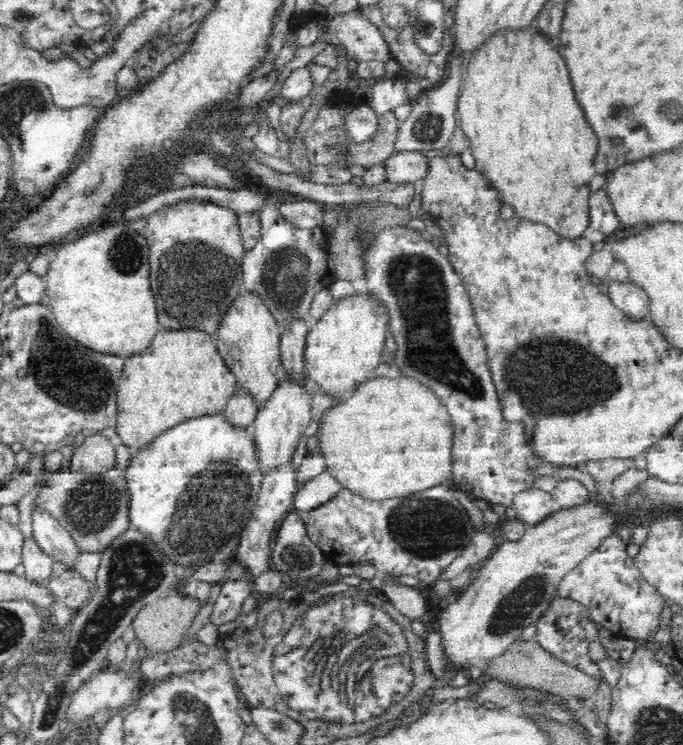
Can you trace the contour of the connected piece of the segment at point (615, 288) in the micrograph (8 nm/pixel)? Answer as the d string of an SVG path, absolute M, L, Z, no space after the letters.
M630 280L626 282L610 281L608 286L608 296L618 310L634 321L646 318L646 314L650 312L650 297L641 286Z

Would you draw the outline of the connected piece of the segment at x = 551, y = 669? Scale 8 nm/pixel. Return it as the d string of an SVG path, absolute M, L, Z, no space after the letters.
M518 638L506 654L488 661L485 678L498 679L506 683L520 685L520 687L542 689L542 691L564 697L566 701L592 698L597 692L599 684L604 681L602 676L600 678L592 677L579 668L565 663L563 660L558 660L540 647L534 638L528 641Z

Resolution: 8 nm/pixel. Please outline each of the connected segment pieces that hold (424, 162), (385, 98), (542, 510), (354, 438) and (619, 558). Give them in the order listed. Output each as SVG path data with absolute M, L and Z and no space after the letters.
M395 152L384 162L385 178L392 182L413 182L420 185L430 172L431 158L424 152Z
M398 76L373 82L372 96L366 105L370 107L376 117L393 111L396 106L410 101L405 95L406 83L406 79Z
M531 487L515 497L509 510L513 517L533 526L553 513L552 496L540 488Z
M371 376L354 391L348 400L338 400L320 418L320 448L327 471L341 488L350 490L363 500L381 502L403 498L438 486L453 476L452 447L454 428L447 407L418 380L376 378Z
M615 532L610 533L582 562L574 567L560 583L557 595L572 598L580 602L590 613L590 618L599 626L607 628L616 638L634 639L637 642L649 643L653 633L660 626L659 618L665 601L635 567L633 550L630 549Z

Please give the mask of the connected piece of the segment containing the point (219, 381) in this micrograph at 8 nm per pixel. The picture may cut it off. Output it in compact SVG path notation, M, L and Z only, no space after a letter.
M186 328L160 332L140 356L127 358L117 393L115 430L124 445L136 453L158 435L206 412L223 413L238 390L237 377L221 356L209 332Z

